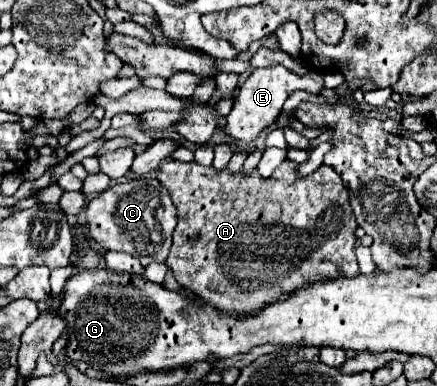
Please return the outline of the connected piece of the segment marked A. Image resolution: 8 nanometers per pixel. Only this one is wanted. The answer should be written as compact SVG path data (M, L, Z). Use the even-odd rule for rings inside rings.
M171 160L171 162L163 162L157 168L157 180L169 190L169 196L177 208L177 228L173 232L173 246L167 258L167 266L173 270L175 280L185 286L187 290L195 292L197 296L201 296L205 302L215 304L215 308L223 308L223 312L253 312L253 310L261 310L267 304L273 304L275 300L283 300L289 296L289 292L295 292L303 286L307 286L309 282L323 282L323 280L333 280L339 276L357 276L359 274L359 266L357 266L357 258L355 258L355 216L351 212L351 204L349 204L349 192L345 188L345 184L339 180L339 176L335 176L333 168L329 166L319 166L311 176L307 178L297 178L297 164L293 162L283 162L271 178L263 180L257 170L253 170L251 176L231 176L227 170L223 172L215 172L215 168L211 166L199 166L197 162L179 162L179 160Z

